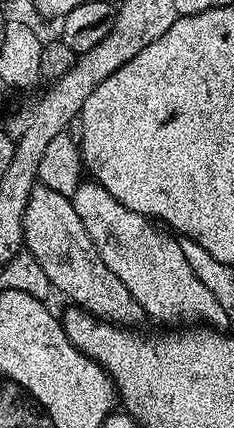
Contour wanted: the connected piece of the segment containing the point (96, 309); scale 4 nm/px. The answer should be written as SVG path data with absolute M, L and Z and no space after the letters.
M37 183L26 202L23 247L37 259L51 287L61 292L75 307L117 326L140 326L146 320L144 307L122 286L122 281L102 262L102 254L90 242L82 218L78 218L69 197Z

